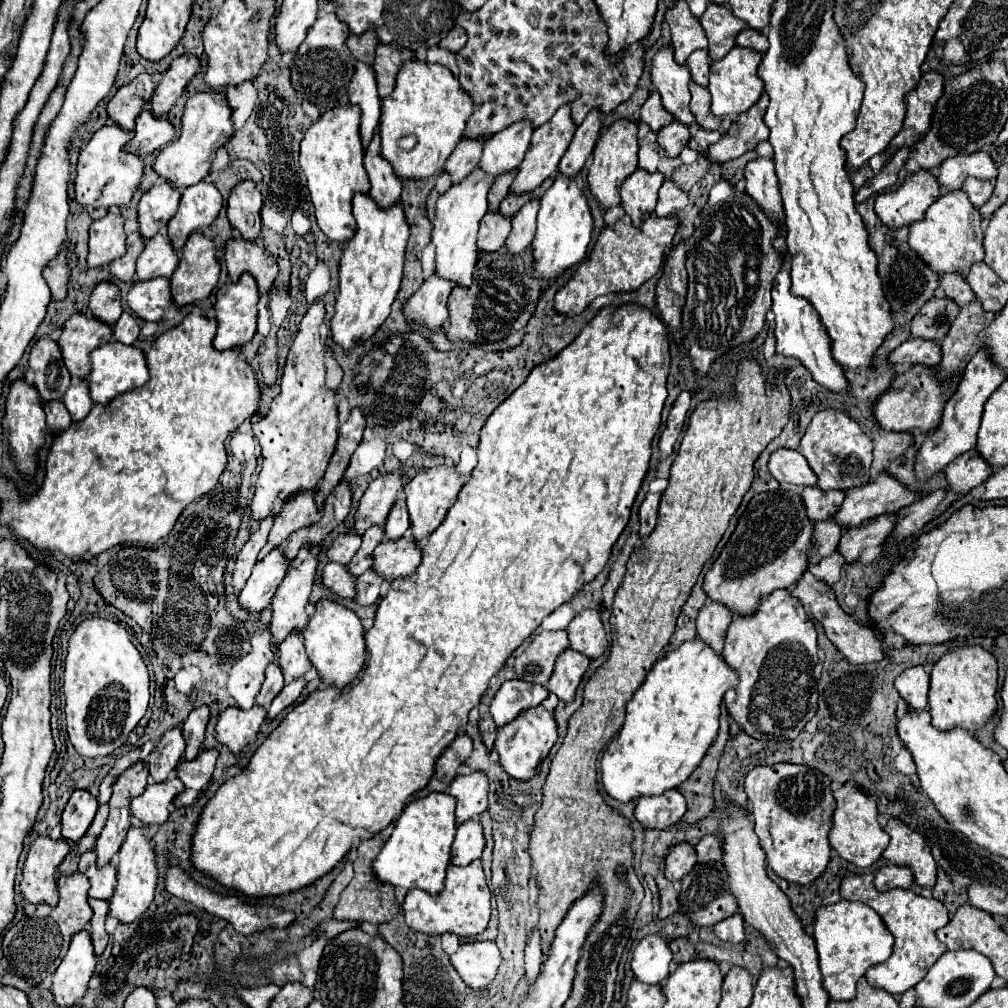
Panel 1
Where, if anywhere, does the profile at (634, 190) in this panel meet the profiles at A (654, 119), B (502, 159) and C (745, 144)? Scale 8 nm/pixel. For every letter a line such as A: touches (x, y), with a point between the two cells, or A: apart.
A: apart
B: apart
C: apart

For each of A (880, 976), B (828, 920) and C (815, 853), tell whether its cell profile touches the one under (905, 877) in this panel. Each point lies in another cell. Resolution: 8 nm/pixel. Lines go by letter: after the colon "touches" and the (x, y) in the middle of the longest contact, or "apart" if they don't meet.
A: touches (886, 889)
B: apart
C: apart

